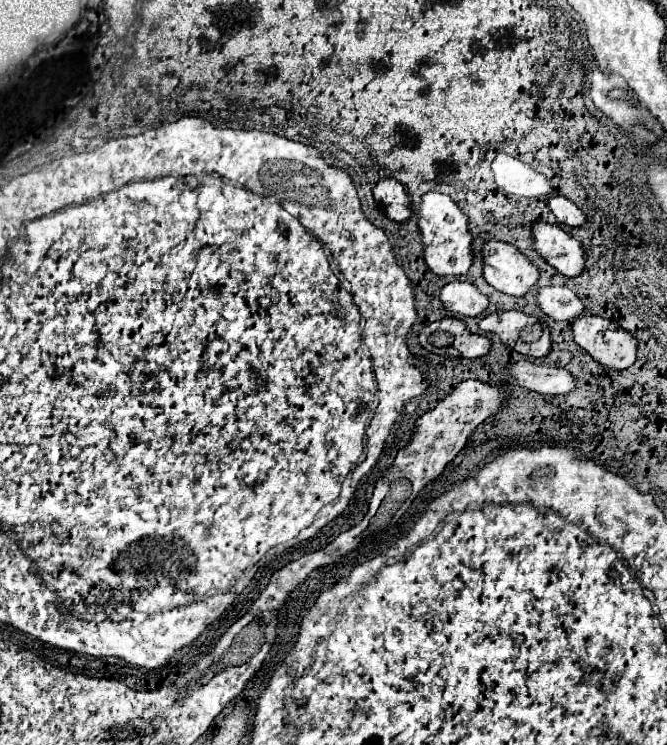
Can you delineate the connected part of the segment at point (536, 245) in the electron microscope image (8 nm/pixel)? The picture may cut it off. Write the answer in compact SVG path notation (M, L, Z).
M535 221L531 227L533 249L551 267L567 277L577 277L585 269L585 253L575 237L565 233L559 225Z

